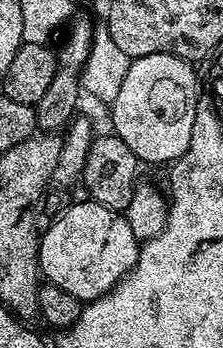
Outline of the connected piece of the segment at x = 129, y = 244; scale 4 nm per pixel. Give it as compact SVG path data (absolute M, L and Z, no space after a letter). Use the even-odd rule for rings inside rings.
M85 198L82 204L73 202L52 221L49 229L42 231L37 246L37 262L39 272L48 283L59 286L59 290L67 290L67 294L75 294L83 302L99 298L111 292L114 286L135 266L139 251L139 241L131 234L131 226L127 226L124 215L113 209L96 204Z

